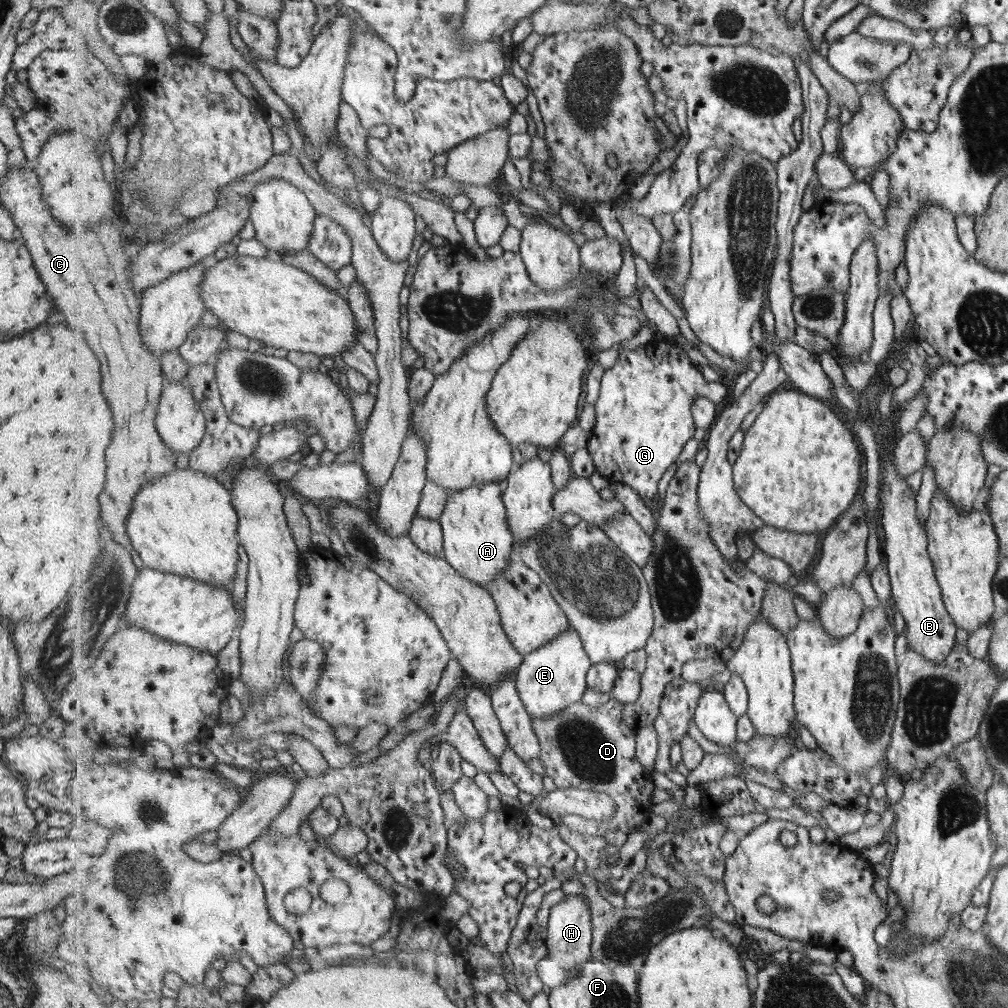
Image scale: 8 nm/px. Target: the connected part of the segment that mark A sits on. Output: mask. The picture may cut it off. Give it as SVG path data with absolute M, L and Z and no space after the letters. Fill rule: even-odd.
M495 481L470 486L467 490L449 491L449 502L439 518L444 528L444 557L462 575L487 590L516 556L514 534L502 497L504 487L503 482Z

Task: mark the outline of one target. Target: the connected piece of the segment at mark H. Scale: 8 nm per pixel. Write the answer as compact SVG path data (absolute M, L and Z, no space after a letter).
M567 895L567 898L551 909L548 924L549 955L538 962L541 981L547 987L554 989L565 986L573 978L577 978L577 970L581 963L587 962L592 957L593 923L590 904L585 896Z

